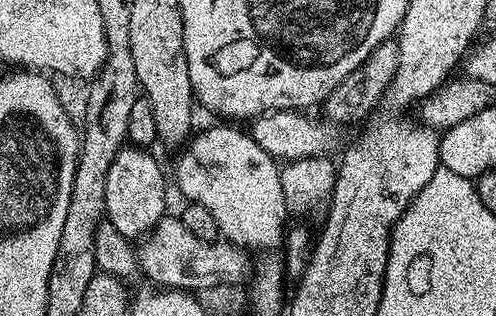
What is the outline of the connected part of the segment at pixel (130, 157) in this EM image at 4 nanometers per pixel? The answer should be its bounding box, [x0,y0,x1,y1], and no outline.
[105,147,169,239]

